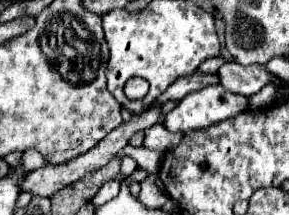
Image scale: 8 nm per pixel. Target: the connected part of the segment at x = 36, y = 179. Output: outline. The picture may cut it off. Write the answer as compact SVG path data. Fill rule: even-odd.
M152 105L152 107L150 107L148 111L144 111L142 115L134 115L128 123L122 123L122 125L116 127L112 133L108 133L108 137L106 137L104 141L100 141L100 143L96 145L96 149L90 149L88 153L84 153L84 155L80 155L80 157L76 157L76 159L72 159L72 161L68 161L68 163L62 163L62 165L46 165L46 167L42 167L42 169L32 171L28 177L24 177L24 181L20 181L20 189L26 191L26 193L32 193L32 195L40 195L40 197L52 197L56 191L64 189L66 185L72 185L72 183L76 183L78 179L82 179L86 173L92 173L92 171L104 167L112 157L116 157L118 151L122 151L122 149L128 145L128 141L132 139L132 135L136 135L138 131L146 131L148 127L156 125L160 111L162 111L162 105Z

